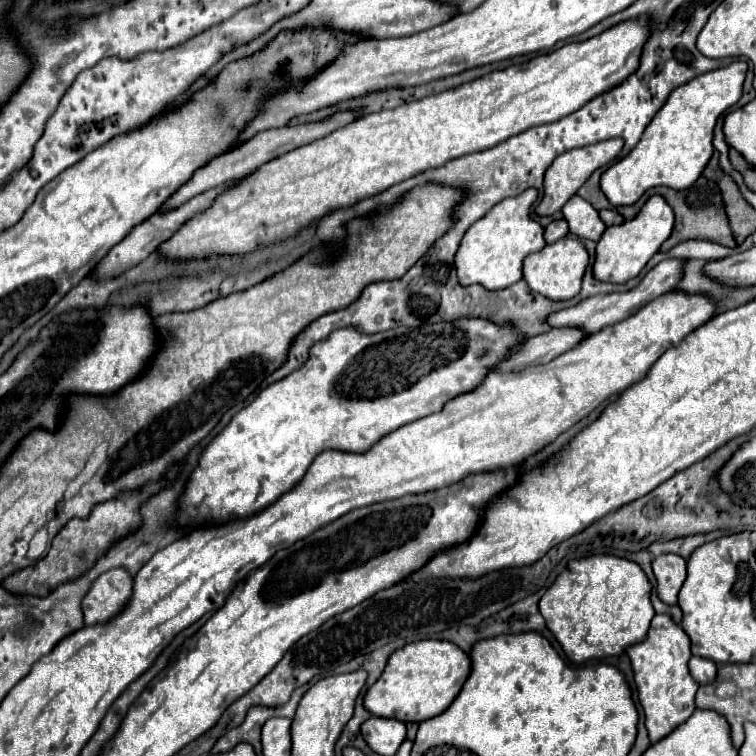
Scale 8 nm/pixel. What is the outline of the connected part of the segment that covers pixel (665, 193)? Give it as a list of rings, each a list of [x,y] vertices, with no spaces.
[[[699,177],[695,181],[695,185],[691,185],[687,191],[671,191],[667,187],[655,187],[649,193],[651,195],[657,195],[659,193],[661,197],[665,197],[665,201],[675,211],[675,227],[673,227],[673,233],[661,245],[661,251],[669,251],[671,247],[675,247],[677,243],[687,241],[687,239],[711,239],[711,241],[721,243],[725,247],[737,247],[737,243],[733,239],[733,231],[731,231],[729,219],[727,219],[727,213],[725,213],[725,207],[723,207],[721,191],[719,191],[719,187],[717,187],[715,181],[709,181],[705,177]]]

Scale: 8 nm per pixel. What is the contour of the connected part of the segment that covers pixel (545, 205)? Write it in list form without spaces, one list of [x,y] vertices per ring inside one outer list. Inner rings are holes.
[[[609,139],[609,141],[601,141],[595,145],[587,145],[587,147],[579,147],[579,149],[571,149],[567,153],[561,153],[545,173],[545,195],[535,209],[537,215],[553,215],[555,211],[559,211],[579,191],[579,187],[591,177],[591,173],[595,169],[599,169],[619,157],[623,143],[625,143],[623,139]]]

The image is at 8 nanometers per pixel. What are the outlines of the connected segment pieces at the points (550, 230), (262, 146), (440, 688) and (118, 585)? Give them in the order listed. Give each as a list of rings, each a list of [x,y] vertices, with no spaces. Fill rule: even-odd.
[[[555,219],[555,221],[551,221],[551,223],[545,227],[545,241],[547,241],[547,243],[555,243],[555,241],[563,239],[567,233],[569,233],[567,221],[565,221],[565,219]]]
[[[339,111],[335,115],[331,115],[329,119],[323,119],[323,121],[317,121],[317,123],[301,123],[301,125],[285,125],[285,127],[277,127],[277,129],[267,129],[267,131],[261,131],[257,133],[255,137],[251,137],[249,141],[245,141],[243,145],[227,151],[225,155],[219,155],[215,157],[213,161],[209,161],[205,167],[201,167],[199,171],[195,171],[195,175],[191,177],[189,183],[185,183],[161,209],[171,209],[171,207],[179,207],[179,203],[185,203],[187,199],[191,199],[191,195],[199,195],[199,191],[207,191],[219,183],[225,183],[227,179],[239,179],[239,177],[245,177],[249,173],[253,173],[255,169],[259,169],[263,163],[287,153],[287,151],[293,151],[295,147],[301,147],[301,145],[307,145],[307,143],[313,143],[315,139],[321,139],[325,135],[329,135],[331,131],[343,127],[343,125],[349,125],[351,121],[355,121],[361,113],[359,111]]]
[[[423,639],[405,645],[403,649],[397,649],[389,663],[379,677],[379,681],[369,687],[365,693],[365,707],[373,715],[399,719],[403,723],[409,721],[427,721],[431,717],[441,715],[453,699],[459,695],[463,683],[467,681],[471,673],[471,657],[457,647],[451,641],[439,641],[439,639]],[[393,711],[393,713],[385,713]]]
[[[111,569],[99,575],[83,599],[85,625],[107,623],[117,617],[133,595],[133,577],[125,569]]]

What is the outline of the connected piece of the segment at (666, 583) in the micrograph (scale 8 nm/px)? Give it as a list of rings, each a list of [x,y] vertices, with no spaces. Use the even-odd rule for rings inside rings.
[[[659,555],[653,563],[653,573],[657,579],[659,599],[667,605],[677,603],[677,593],[685,581],[685,559],[679,555]]]

